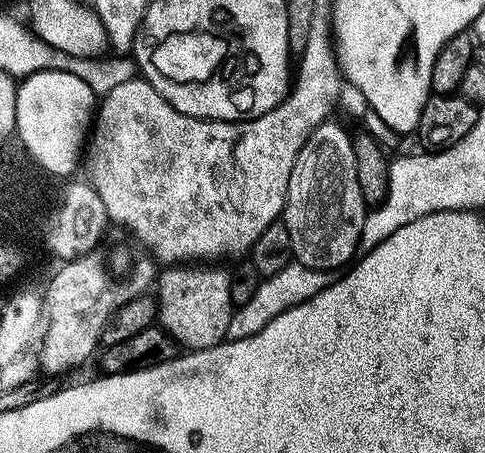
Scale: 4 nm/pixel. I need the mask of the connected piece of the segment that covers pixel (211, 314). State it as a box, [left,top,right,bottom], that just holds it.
[154,262,234,352]

